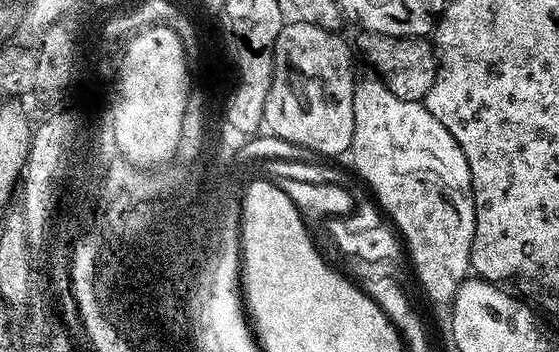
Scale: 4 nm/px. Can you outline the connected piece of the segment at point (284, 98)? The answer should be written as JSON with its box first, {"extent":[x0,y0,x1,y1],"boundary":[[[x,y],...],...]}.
{"extent":[264,19,355,157],"boundary":[[[293,19],[282,24],[281,34],[277,36],[271,50],[273,68],[269,74],[269,90],[265,104],[264,128],[270,129],[277,137],[290,141],[293,145],[302,145],[313,153],[326,153],[337,157],[350,152],[352,143],[352,95],[355,84],[353,61],[349,58],[351,45],[344,41],[340,32],[323,27],[311,27],[311,23]]]}

